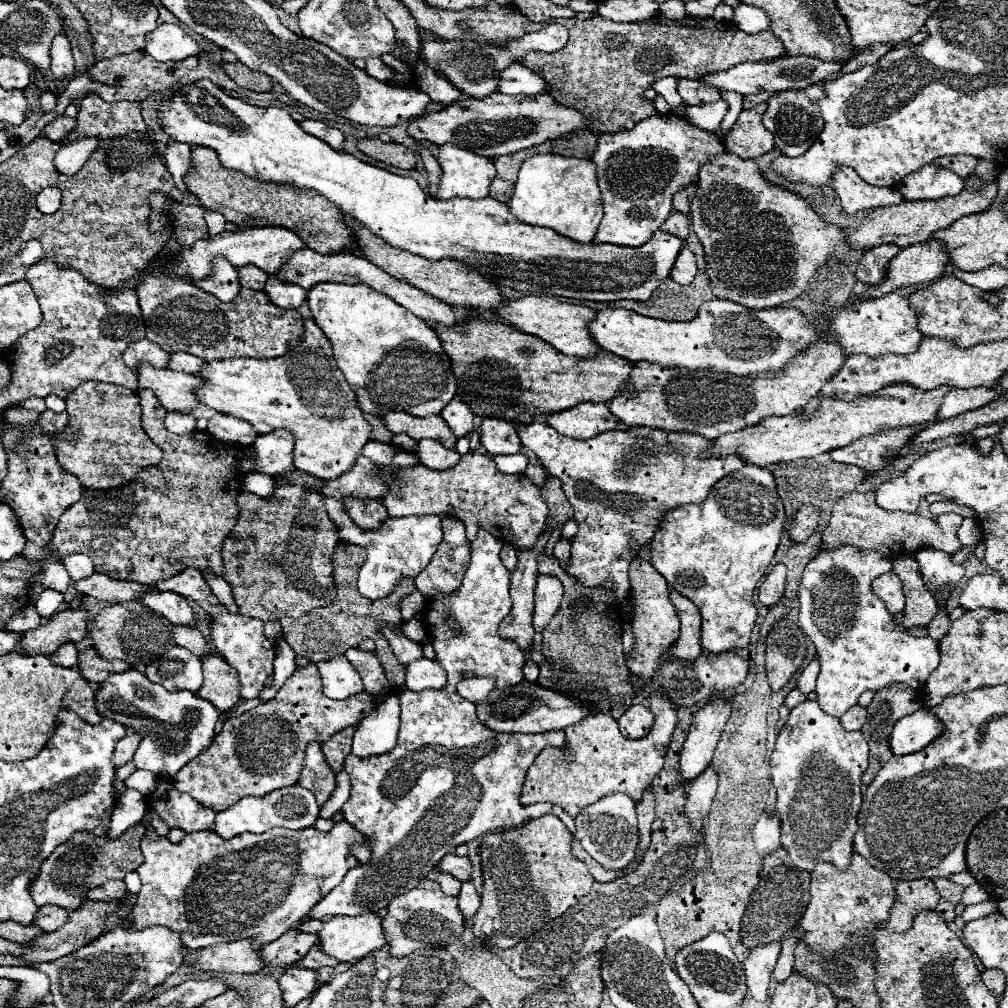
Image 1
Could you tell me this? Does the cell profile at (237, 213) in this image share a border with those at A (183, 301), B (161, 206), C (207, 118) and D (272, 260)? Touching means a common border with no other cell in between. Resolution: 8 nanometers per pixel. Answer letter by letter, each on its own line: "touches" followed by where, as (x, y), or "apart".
A: apart
B: touches (201, 205)
C: touches (270, 180)
D: touches (277, 226)

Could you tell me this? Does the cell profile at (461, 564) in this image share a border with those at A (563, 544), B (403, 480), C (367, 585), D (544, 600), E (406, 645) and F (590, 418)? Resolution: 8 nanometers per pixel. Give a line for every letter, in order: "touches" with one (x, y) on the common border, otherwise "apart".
A: apart
B: touches (461, 522)
C: touches (436, 550)
D: apart
E: apart
F: apart

